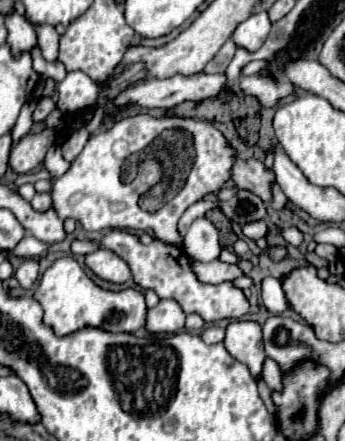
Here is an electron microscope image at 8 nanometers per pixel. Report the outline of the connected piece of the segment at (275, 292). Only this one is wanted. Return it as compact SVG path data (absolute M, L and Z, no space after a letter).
M268 277L268 279L262 281L262 303L274 315L282 313L288 307L286 297L284 297L284 291L282 291L282 285L280 285L278 279Z

